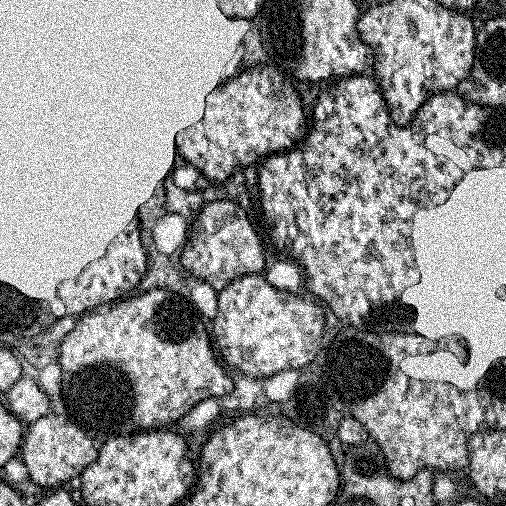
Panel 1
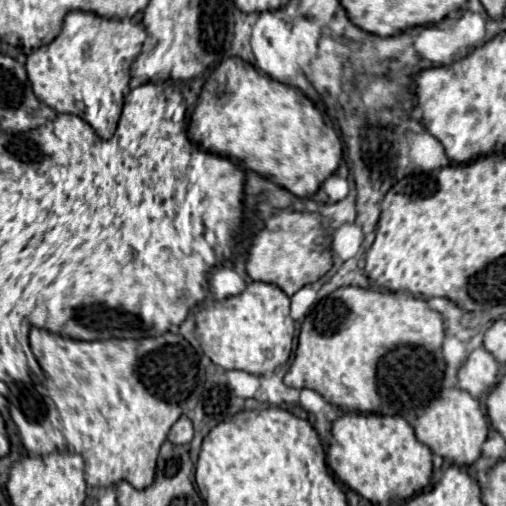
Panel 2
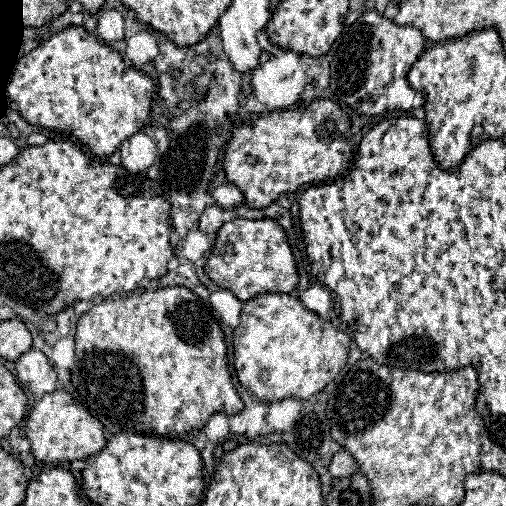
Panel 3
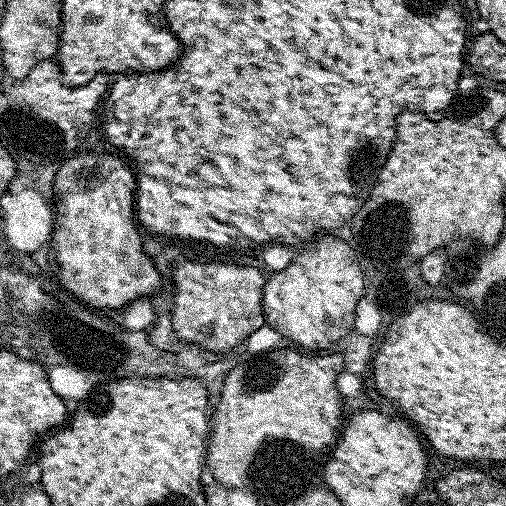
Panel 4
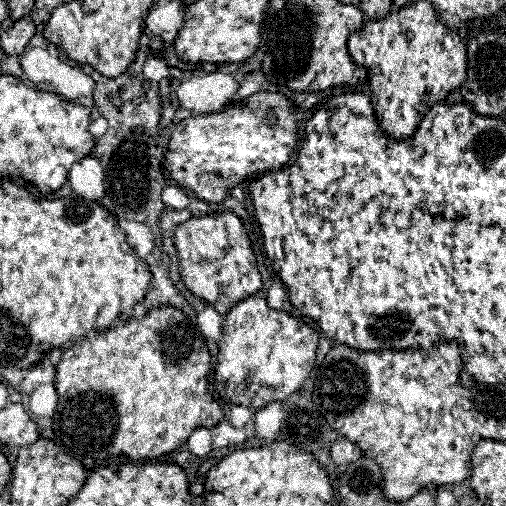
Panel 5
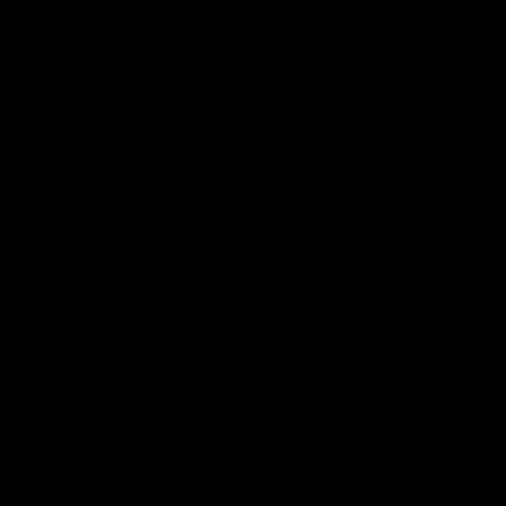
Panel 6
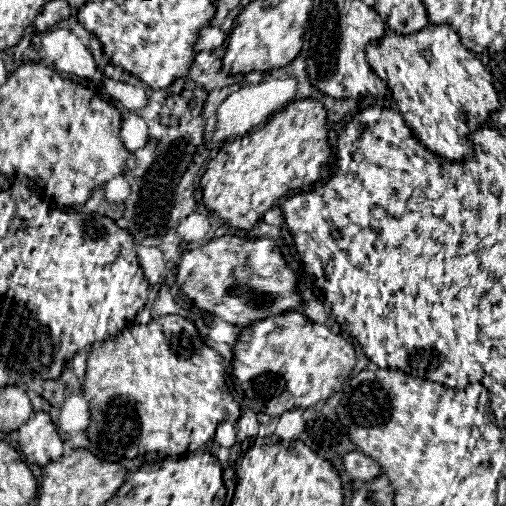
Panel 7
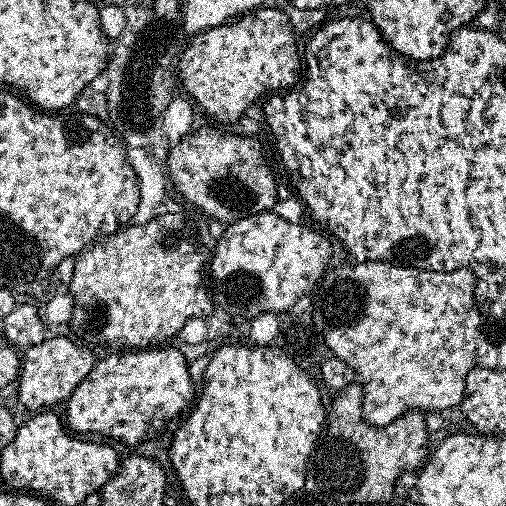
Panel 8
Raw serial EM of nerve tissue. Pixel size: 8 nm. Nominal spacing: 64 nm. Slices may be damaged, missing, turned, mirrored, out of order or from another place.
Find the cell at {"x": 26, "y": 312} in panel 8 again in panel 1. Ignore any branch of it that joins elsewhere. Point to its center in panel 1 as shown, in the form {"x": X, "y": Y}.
{"x": 31, "y": 404}

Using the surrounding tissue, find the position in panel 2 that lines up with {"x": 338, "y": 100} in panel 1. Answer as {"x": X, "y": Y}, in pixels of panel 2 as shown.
{"x": 162, "y": 104}

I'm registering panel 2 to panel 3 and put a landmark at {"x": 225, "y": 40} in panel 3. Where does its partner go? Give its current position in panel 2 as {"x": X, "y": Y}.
{"x": 327, "y": 18}

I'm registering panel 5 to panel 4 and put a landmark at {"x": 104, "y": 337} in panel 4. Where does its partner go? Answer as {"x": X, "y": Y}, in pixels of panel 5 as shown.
{"x": 144, "y": 182}

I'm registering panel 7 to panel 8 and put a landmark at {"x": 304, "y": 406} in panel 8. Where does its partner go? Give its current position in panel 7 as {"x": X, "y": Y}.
{"x": 324, "y": 491}

